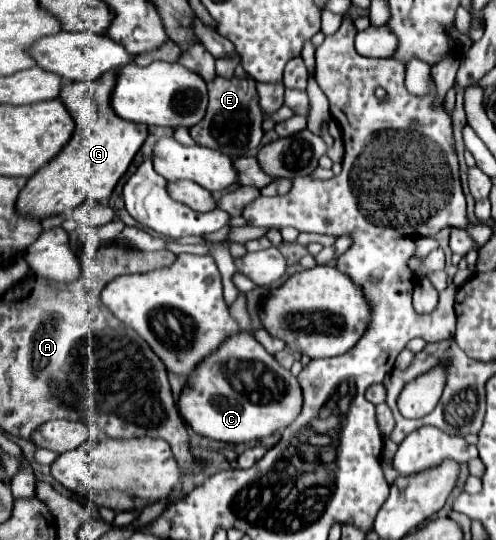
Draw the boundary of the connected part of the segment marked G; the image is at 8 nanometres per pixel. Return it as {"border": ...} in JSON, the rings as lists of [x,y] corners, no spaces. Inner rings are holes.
{"border":[[[103,73],[95,81],[65,81],[61,87],[61,101],[75,121],[75,131],[69,143],[29,177],[17,199],[17,211],[25,217],[45,219],[49,215],[67,215],[85,199],[103,203],[109,199],[113,187],[127,171],[135,153],[147,139],[147,125],[131,125],[111,113],[111,89],[115,89],[115,73]]]}

